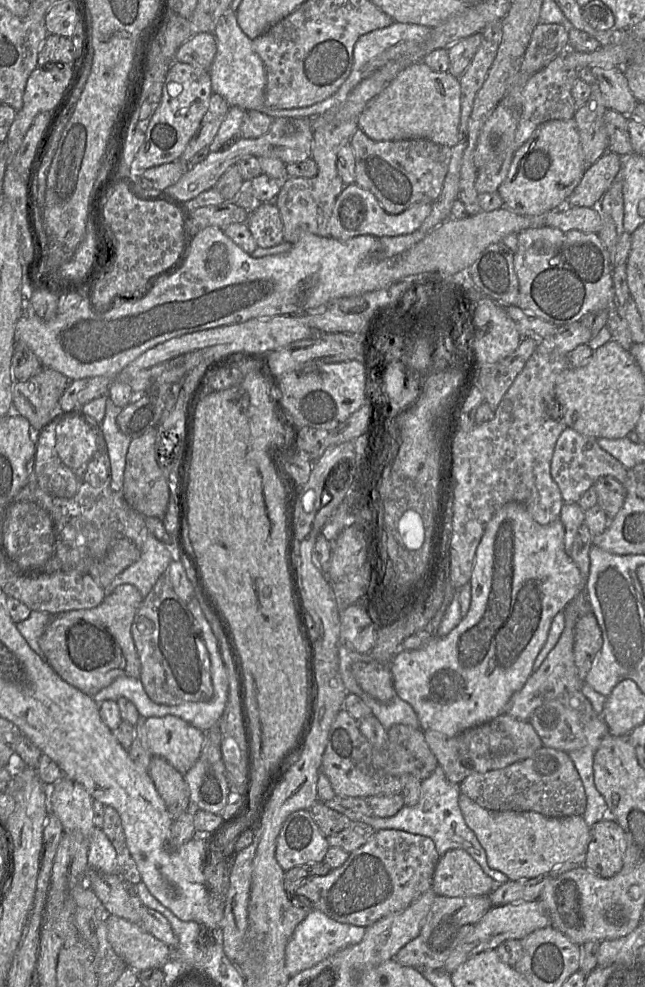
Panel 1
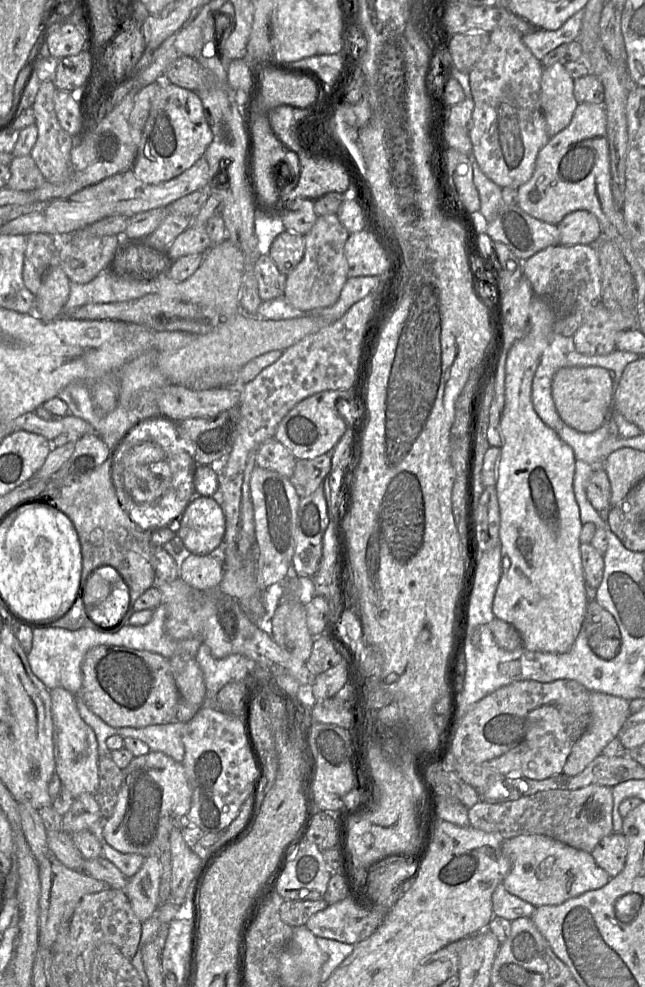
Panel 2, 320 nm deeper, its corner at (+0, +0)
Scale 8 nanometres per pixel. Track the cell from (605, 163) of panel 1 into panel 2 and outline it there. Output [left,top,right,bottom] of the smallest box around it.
[558,210,601,246]

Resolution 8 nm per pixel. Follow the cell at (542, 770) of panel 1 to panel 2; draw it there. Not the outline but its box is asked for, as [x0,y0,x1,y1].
[468,784,613,853]

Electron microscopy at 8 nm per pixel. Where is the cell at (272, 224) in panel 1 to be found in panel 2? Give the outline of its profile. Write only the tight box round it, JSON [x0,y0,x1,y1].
[268,230,304,276]

